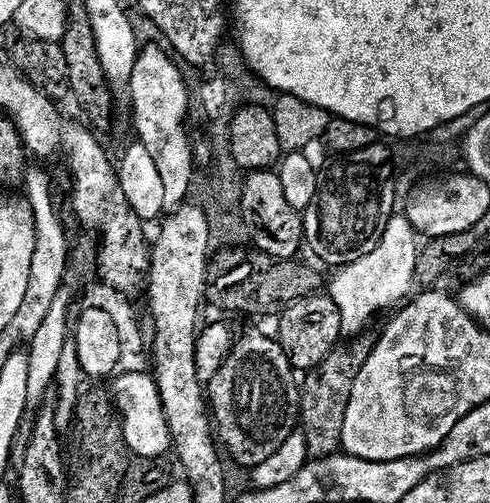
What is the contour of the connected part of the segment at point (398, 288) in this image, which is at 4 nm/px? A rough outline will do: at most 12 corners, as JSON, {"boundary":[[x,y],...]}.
{"boundary":[[395,214],[374,252],[334,273],[341,333],[410,295],[419,236]]}

